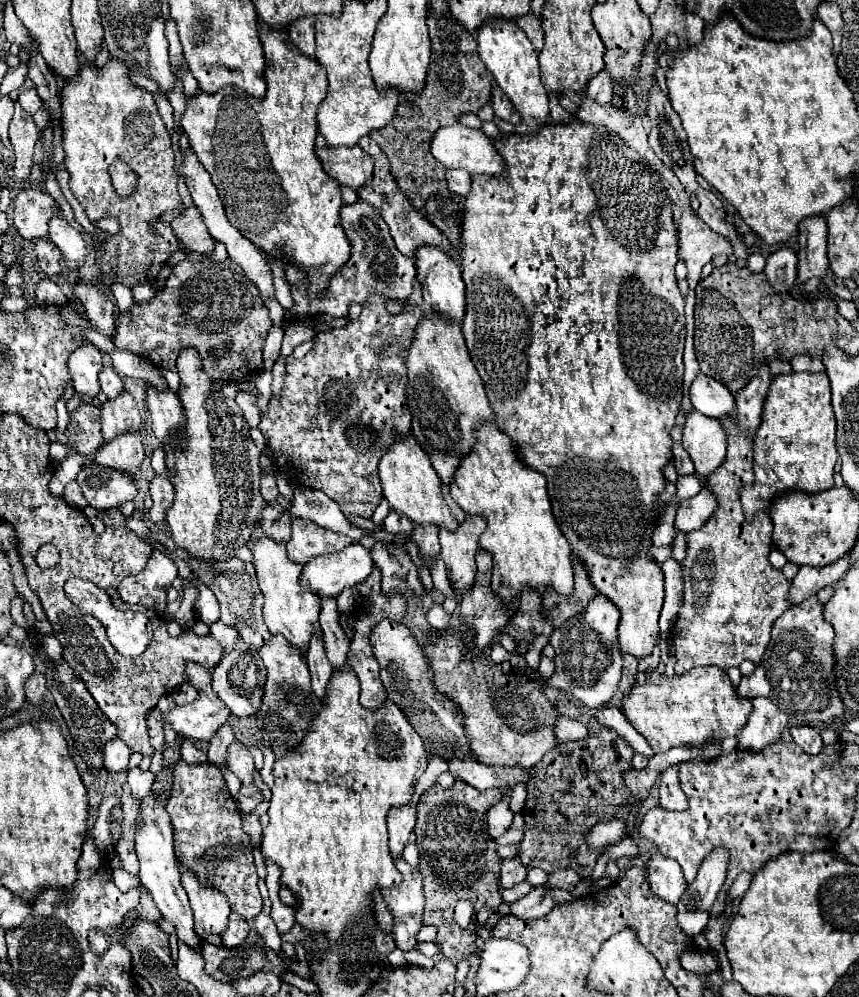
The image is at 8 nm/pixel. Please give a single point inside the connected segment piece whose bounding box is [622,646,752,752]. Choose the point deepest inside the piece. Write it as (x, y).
(688, 710)

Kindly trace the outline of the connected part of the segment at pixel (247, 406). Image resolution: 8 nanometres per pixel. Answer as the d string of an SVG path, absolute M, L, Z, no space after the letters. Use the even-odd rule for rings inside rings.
M238 391L236 394L236 402L240 404L240 408L244 410L244 418L246 420L254 420L254 408L256 408L256 392L252 394L242 394L242 391Z

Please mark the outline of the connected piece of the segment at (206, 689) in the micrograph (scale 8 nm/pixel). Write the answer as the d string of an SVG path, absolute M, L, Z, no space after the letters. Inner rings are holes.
M190 664L188 676L190 682L200 690L198 700L184 706L172 706L170 712L164 714L162 722L170 724L178 736L184 736L188 740L210 740L216 730L224 722L228 722L230 710L210 688L210 670L198 664Z

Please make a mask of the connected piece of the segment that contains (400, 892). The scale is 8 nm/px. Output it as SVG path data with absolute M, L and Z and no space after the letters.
M404 858L394 860L398 872L404 876L400 886L390 890L380 888L386 906L394 914L392 938L396 948L412 950L416 946L416 932L422 928L422 910L424 910L424 894L422 894L422 876L416 868L412 868Z

